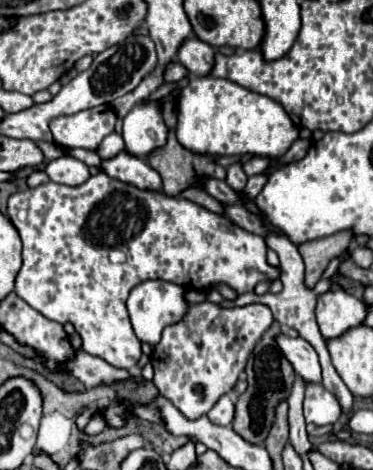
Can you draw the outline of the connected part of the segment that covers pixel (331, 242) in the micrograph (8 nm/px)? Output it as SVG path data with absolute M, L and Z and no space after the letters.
M342 231L342 233L336 233L336 235L324 237L324 239L314 239L312 243L304 243L304 245L298 247L298 251L304 259L304 265L306 265L304 283L306 283L308 289L312 289L320 281L322 271L326 269L330 259L338 257L344 249L348 249L350 239L352 239L352 233Z

